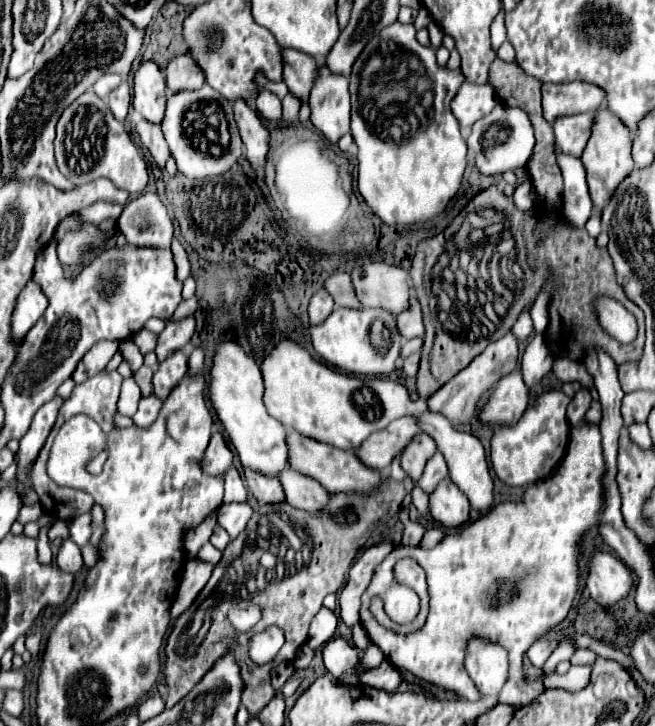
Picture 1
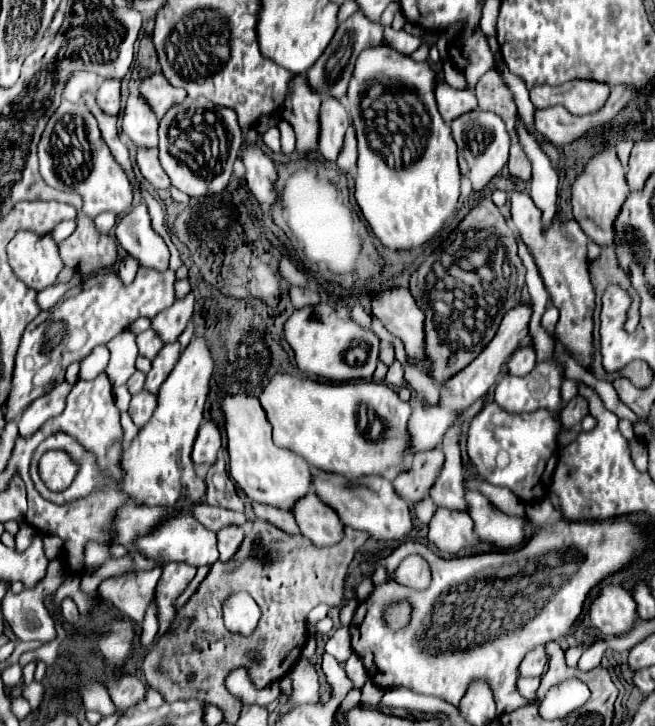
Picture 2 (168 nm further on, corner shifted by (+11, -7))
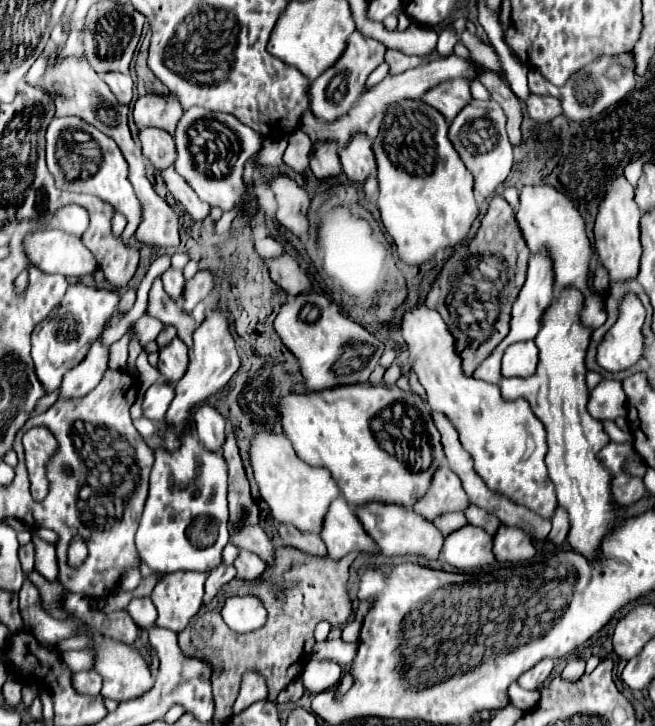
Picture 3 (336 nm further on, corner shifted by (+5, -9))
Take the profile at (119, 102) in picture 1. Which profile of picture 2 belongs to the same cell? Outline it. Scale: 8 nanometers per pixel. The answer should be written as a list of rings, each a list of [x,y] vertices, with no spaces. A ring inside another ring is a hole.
[[[103,80],[103,84],[97,88],[97,104],[107,112],[107,114],[117,114],[119,112],[119,100],[121,100],[121,80]]]

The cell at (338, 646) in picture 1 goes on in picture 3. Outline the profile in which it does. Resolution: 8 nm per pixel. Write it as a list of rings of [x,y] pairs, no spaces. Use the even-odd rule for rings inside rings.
[[[327,639],[316,642],[313,647],[313,656],[318,660],[333,660],[342,668],[350,667],[357,652],[357,644],[349,644],[339,639]]]

